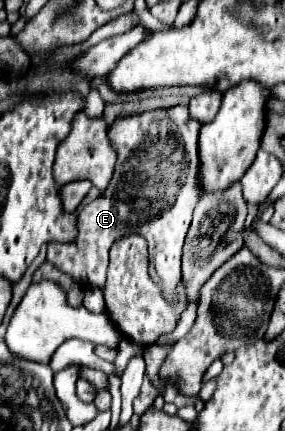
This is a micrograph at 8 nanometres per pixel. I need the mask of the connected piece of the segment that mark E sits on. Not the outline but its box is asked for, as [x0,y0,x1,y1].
[47,106,201,306]

